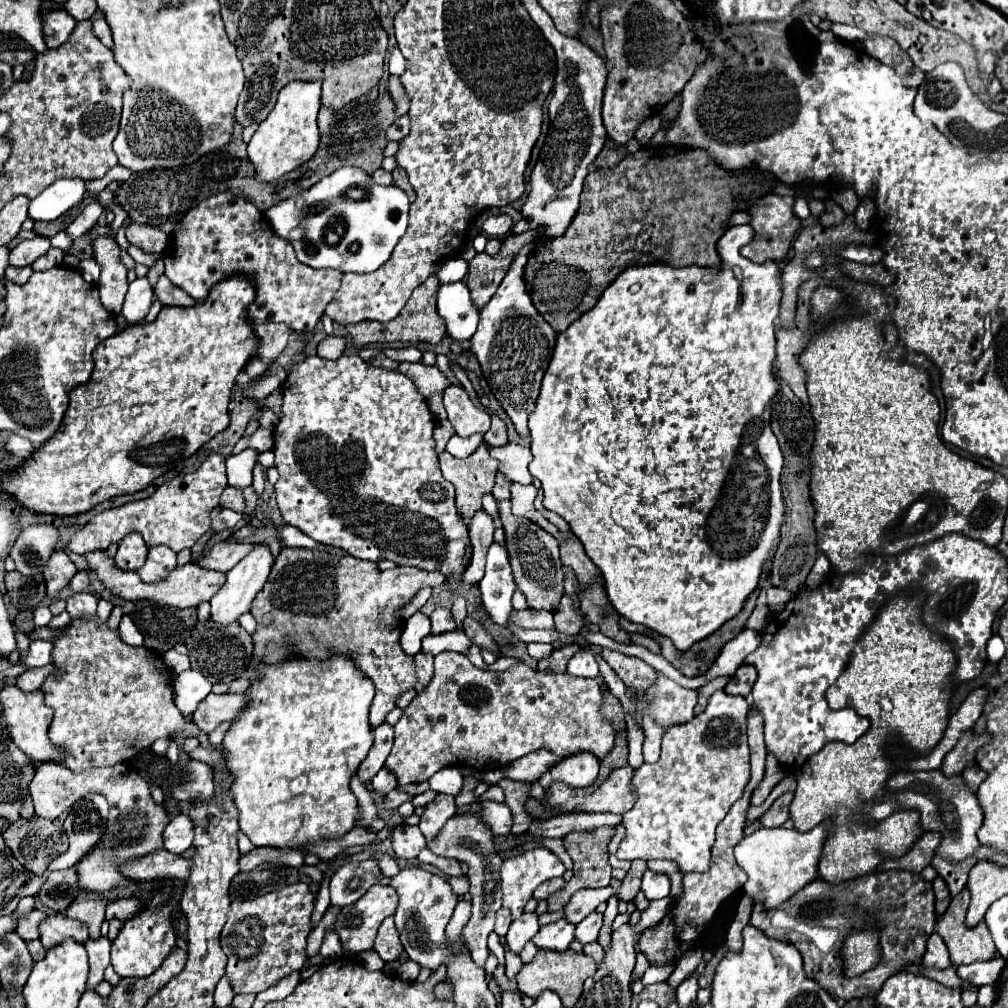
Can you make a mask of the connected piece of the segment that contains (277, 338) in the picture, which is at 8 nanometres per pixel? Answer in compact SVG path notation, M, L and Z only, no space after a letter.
M284 323L254 325L254 335L258 335L260 345L244 369L250 379L258 379L276 361L276 357L286 347L290 333L292 333L292 329L286 327Z

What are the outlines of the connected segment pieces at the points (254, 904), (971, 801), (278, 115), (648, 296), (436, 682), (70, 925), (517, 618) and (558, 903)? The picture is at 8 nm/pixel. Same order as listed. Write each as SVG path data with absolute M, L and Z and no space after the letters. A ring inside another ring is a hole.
M306 883L288 885L270 895L248 901L234 901L228 921L220 933L222 949L228 957L226 977L234 993L260 993L280 979L300 971L306 963L306 939L312 931L314 895Z
M908 771L898 773L888 781L890 793L876 805L866 805L864 815L870 823L882 821L896 809L916 809L920 811L920 825L926 831L942 833L942 843L938 847L938 855L946 857L948 861L962 861L972 855L978 847L976 831L982 825L982 807L978 803L976 791L972 791L962 775L946 777L942 771Z
M294 81L280 91L272 113L268 115L266 121L258 125L258 131L248 143L248 159L254 165L258 181L262 183L278 181L282 175L294 171L298 165L314 157L320 143L316 125L320 109L320 91L322 85L318 81Z
M738 225L724 231L716 243L716 251L722 257L722 271L706 271L704 267L674 269L654 263L654 267L630 267L630 271L618 275L618 279L602 293L596 307L574 321L566 333L558 335L556 351L544 373L542 389L528 421L534 453L530 473L542 483L544 507L558 513L582 541L586 555L602 571L606 591L610 591L608 599L618 613L632 623L646 625L668 637L680 651L690 649L696 641L712 635L728 619L740 613L744 601L758 585L762 565L772 559L778 547L778 531L784 515L780 491L782 451L770 429L770 399L780 387L772 375L772 367L776 359L776 319L782 297L782 279L774 261L758 265L740 255L740 247L752 241L752 233L750 225ZM736 268L741 272L738 282L734 275ZM754 519L764 519L760 533L754 531Z
M438 653L434 657L434 677L432 681L426 685L426 689L422 693L418 693L410 705L404 709L400 721L394 725L394 747L392 747L392 753L388 755L386 759L386 767L390 767L390 771L394 771L396 779L398 779L398 785L408 785L408 783L422 783L422 781L428 781L436 771L440 771L442 767L464 767L468 765L470 769L478 769L478 771L494 771L494 769L500 769L532 751L540 751L540 749L548 749L552 751L554 755L558 757L570 757L574 753L580 753L580 751L586 751L586 753L592 753L596 759L604 759L612 747L614 747L614 739L616 739L616 731L610 723L610 719L606 719L602 713L602 691L600 691L600 683L596 679L586 679L586 677L574 677L574 675L568 675L568 673L554 673L554 671L538 671L526 663L518 663L506 671L484 671L484 669L478 669L474 667L466 655L460 655L460 653Z
M54 913L48 915L42 923L40 923L40 941L46 949L58 945L64 939L76 939L80 943L84 943L88 939L88 927L84 923L78 923L74 919L68 919L62 913Z
M512 611L510 613L510 623L522 627L522 629L552 629L554 619L550 611Z
M602 826L596 828L596 831L592 835L586 835L586 833L568 833L564 837L564 847L568 851L568 855L572 857L574 861L574 877L560 889L556 891L554 895L550 895L546 901L548 901L548 911L560 911L566 907L566 903L570 901L570 897L580 891L580 889L588 889L588 887L606 887L610 885L610 863L608 863L608 843L610 839L614 837L614 828L609 826Z

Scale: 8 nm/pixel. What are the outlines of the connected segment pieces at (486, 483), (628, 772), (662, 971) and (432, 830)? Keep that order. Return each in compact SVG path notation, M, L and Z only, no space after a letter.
M478 447L470 457L456 459L448 451L440 453L442 475L456 489L456 509L464 523L470 525L476 511L482 509L482 497L492 493L498 461L490 457L488 447Z
M626 765L620 769L612 769L610 775L600 785L592 783L590 787L574 789L574 787L568 787L566 783L554 781L550 785L550 791L546 791L546 799L542 801L542 805L546 809L558 809L562 813L616 813L616 815L624 815L626 811L632 809L632 805L638 799L636 791L630 785L632 777L634 777L634 769L630 765Z
M650 965L648 971L644 973L644 985L652 985L652 983L662 983L662 981L668 981L670 977L670 967L664 967L664 965Z
M436 795L436 799L426 805L426 811L422 815L420 821L420 831L424 833L426 841L434 841L438 837L438 833L442 831L444 823L456 815L456 805L454 805L454 797L452 795Z

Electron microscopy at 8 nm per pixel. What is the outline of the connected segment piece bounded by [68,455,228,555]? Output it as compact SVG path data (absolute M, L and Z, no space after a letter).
M210 455L194 473L174 477L156 489L156 493L142 501L132 501L118 509L108 509L96 515L88 525L78 529L68 539L68 549L80 555L92 551L106 551L112 543L120 543L128 533L140 533L146 547L166 545L172 551L190 549L208 529L210 511L220 505L220 495L226 489L226 455Z

